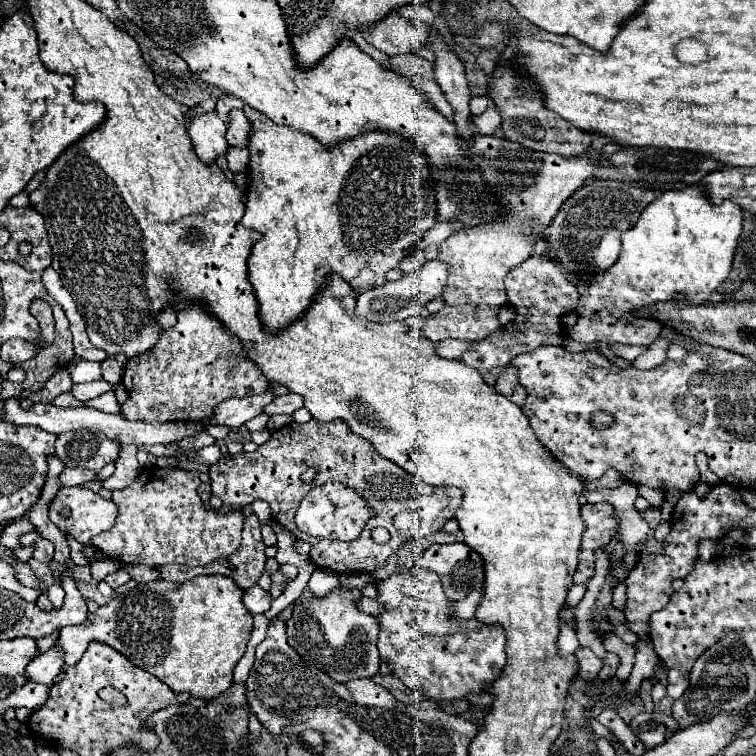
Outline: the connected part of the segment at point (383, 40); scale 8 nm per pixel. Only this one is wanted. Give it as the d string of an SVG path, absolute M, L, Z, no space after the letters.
M395 13L385 15L385 19L379 19L379 23L363 27L361 35L367 43L371 43L373 47L377 47L387 55L417 51L427 45L427 37L429 37L425 27L419 27L417 33L417 29L407 19Z

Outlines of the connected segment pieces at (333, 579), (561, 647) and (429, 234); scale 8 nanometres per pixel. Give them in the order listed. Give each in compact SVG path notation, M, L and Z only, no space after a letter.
M315 569L313 575L311 575L311 579L309 579L309 583L307 583L307 589L311 591L313 597L325 597L337 585L339 585L339 573Z
M562 623L557 641L559 655L573 655L577 649L579 649L579 639L577 639L576 626Z
M437 223L429 231L425 231L423 241L425 241L425 245L441 245L449 237L449 233L453 233L453 225L451 223L449 225L447 223Z

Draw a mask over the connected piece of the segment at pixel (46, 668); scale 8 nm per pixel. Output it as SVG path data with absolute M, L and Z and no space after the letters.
M49 649L47 653L41 653L33 663L27 667L27 681L33 683L43 683L43 685L53 685L55 677L61 673L63 667L63 655L61 649Z

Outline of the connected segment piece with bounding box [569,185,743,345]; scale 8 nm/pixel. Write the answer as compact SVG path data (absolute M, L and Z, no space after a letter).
M689 185L685 189L669 191L649 203L639 221L621 235L623 251L615 265L609 271L601 273L587 289L581 289L581 299L577 303L579 321L571 327L569 337L579 343L627 343L627 345L651 345L659 333L663 323L647 317L635 317L633 309L651 307L657 301L669 301L675 293L683 293L691 303L705 303L711 293L727 279L731 271L733 253L737 247L737 239L743 227L743 209L737 207L733 201L725 201L715 205L703 185Z

